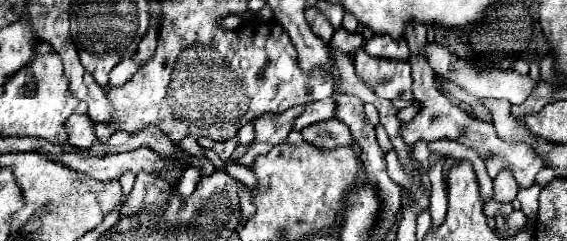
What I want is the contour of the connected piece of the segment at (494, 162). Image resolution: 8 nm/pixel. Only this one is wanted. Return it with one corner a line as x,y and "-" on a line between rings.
413,24
407,28
409,32
405,32
405,40
409,44
411,50
411,58
409,64
413,68
413,96
423,104
421,112
413,118
413,122
403,124
401,126
401,136
403,140
413,146
417,140
441,140
441,138
449,138
455,142
461,142
469,148
473,148
475,152
479,152
479,156
483,158
489,176
497,176
499,170
509,170
513,172
515,180
519,186
531,186
535,182
535,174
545,166
545,162
541,160
541,156
537,156
537,152
533,152
533,146
527,142
507,142
501,140
497,136
497,132
493,130
491,122
483,122
477,118
471,118
463,108
451,104
435,86
435,74
433,68
429,66
429,62
425,62
425,46
427,46
427,28
423,24

